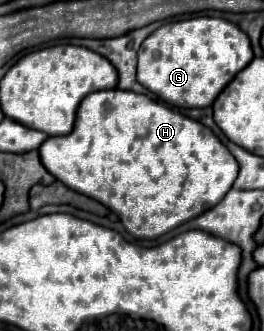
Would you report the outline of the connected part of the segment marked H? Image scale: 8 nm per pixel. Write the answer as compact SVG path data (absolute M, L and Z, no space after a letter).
M100 90L86 96L78 108L74 130L66 136L50 136L38 152L44 168L56 180L114 210L124 228L142 240L158 238L218 204L238 174L238 162L210 128L142 94L122 90Z

